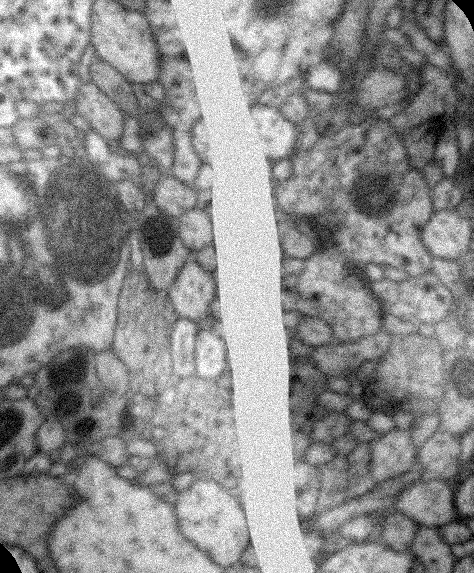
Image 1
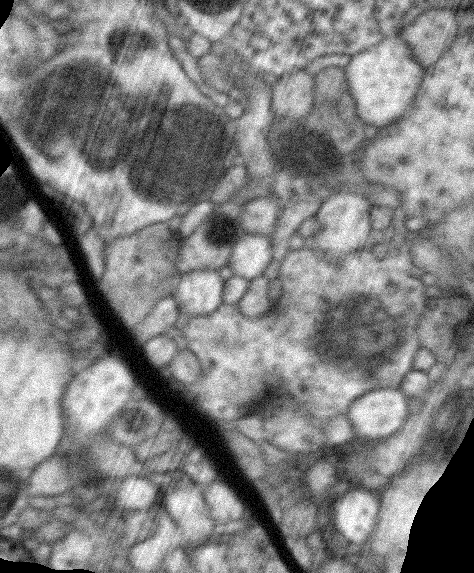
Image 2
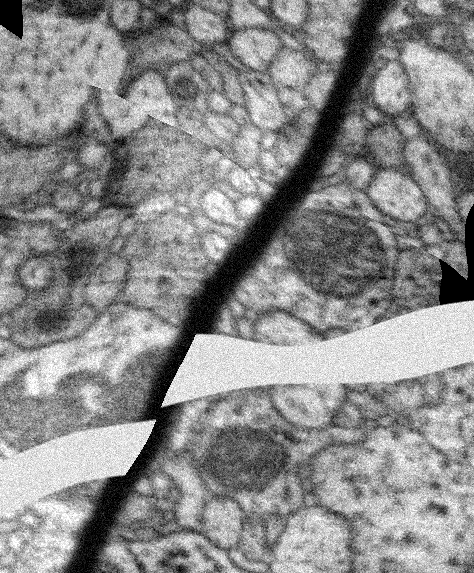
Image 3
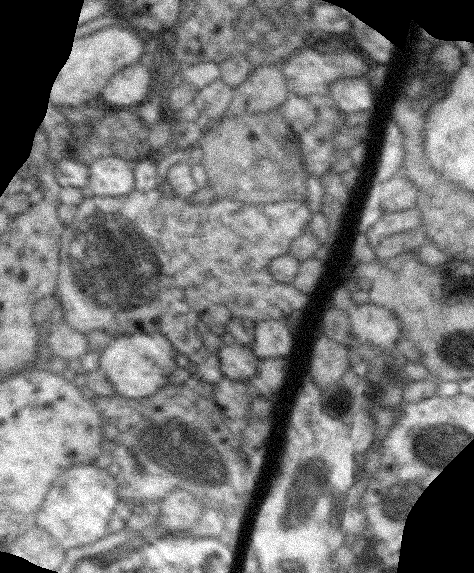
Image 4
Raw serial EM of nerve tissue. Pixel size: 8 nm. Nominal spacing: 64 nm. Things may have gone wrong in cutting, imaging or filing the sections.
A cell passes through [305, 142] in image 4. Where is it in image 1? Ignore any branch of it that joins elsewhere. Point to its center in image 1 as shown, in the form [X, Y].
[392, 454]

